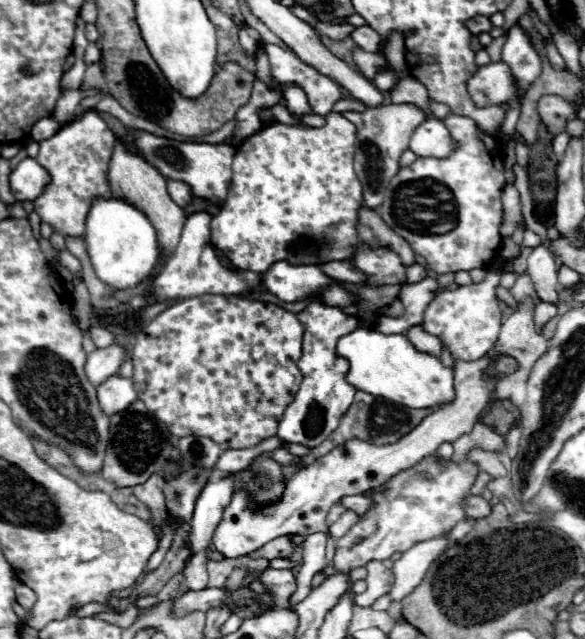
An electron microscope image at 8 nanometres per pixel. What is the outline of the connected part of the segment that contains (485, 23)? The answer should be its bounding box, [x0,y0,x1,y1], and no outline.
[466,16,492,34]

